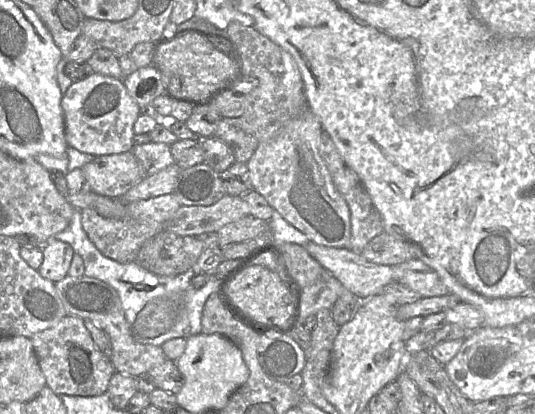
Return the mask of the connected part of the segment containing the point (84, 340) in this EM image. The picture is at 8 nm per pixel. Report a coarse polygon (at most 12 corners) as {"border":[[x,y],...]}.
{"border":[[83,319],[30,339],[55,394],[106,393],[115,368]]}

